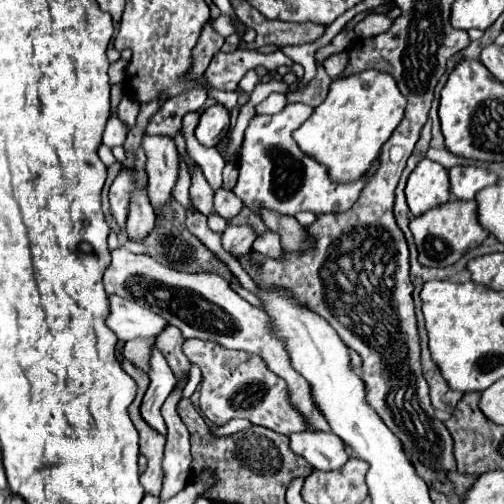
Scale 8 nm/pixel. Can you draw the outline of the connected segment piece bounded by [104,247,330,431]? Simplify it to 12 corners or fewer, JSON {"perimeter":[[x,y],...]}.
{"perimeter":[[124,247],[108,295],[188,337],[260,355],[288,383],[308,431],[330,429],[270,335],[266,313],[224,277],[180,273]]}

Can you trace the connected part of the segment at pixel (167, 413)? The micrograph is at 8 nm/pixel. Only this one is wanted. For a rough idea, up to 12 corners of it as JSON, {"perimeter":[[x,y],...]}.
{"perimeter":[[182,389],[162,405],[166,421],[164,487],[174,497],[190,479],[190,441],[176,413]]}

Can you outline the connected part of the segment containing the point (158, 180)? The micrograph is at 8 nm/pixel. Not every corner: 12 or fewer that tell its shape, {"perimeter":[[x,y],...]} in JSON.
{"perimeter":[[146,135],[148,197],[158,211],[172,197],[178,151],[168,135]]}

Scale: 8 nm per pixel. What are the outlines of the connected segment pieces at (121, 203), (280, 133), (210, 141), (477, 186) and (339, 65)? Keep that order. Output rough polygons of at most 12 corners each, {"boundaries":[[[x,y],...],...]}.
{"boundaries":[[[122,169],[110,187],[110,209],[122,227],[134,183]],[[290,103],[250,119],[232,191],[256,215],[342,213],[368,175],[334,185],[292,139]],[[216,103],[200,115],[194,133],[216,147],[230,129],[230,113]],[[476,165],[450,169],[450,187],[460,201],[472,201],[498,177]],[[346,53],[330,55],[324,69],[332,79],[342,73],[348,63]]]}

